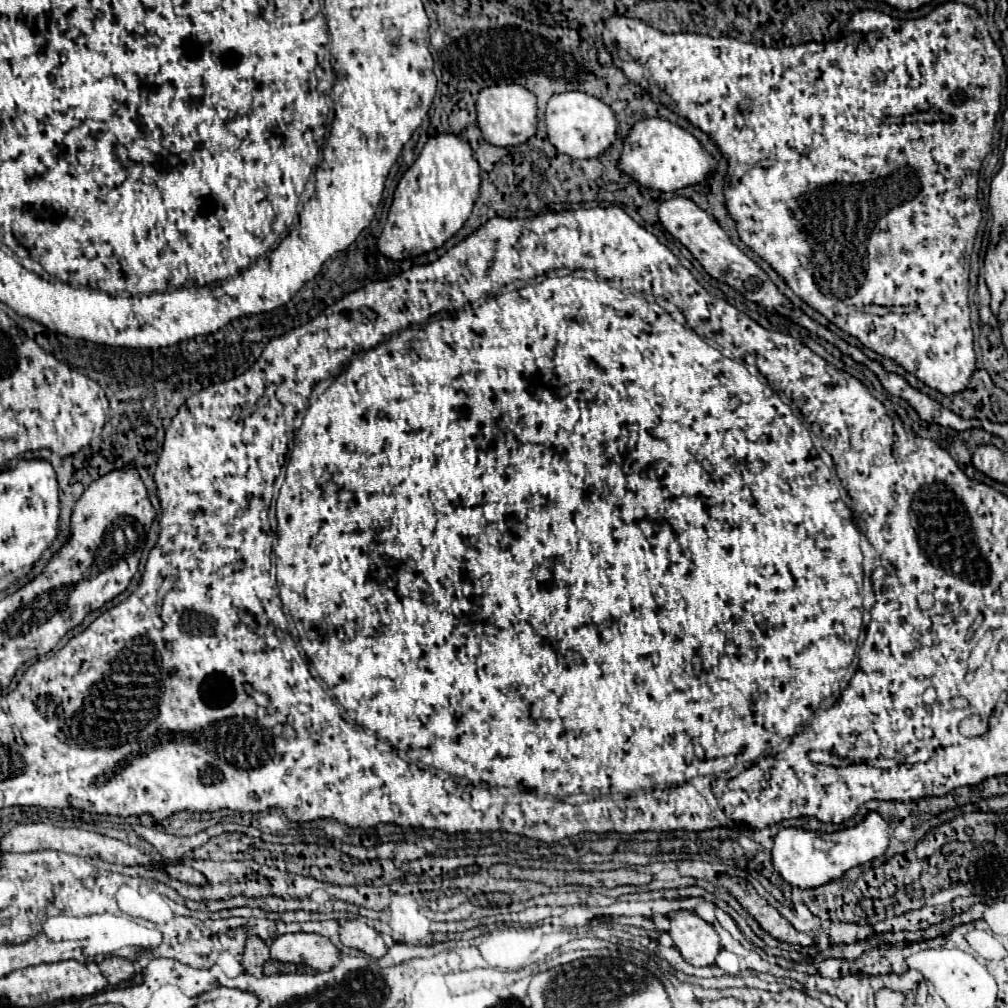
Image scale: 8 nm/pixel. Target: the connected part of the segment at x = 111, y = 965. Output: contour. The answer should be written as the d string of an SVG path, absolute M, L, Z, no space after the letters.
M107 957L103 963L99 963L99 969L111 985L117 985L119 981L127 981L135 975L133 963L123 957Z

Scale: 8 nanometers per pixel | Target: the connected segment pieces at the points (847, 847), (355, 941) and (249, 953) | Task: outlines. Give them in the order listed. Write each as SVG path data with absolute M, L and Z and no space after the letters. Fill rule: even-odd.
M869 811L865 815L865 819L861 823L857 823L855 827L849 829L841 829L839 831L839 839L837 835L829 841L829 847L819 849L819 839L815 831L809 829L795 829L795 827L787 827L781 829L775 835L775 843L771 849L773 855L773 865L779 871L779 875L795 887L801 889L811 889L811 887L819 887L825 885L833 879L839 879L847 869L873 861L877 857L881 857L887 851L887 843L889 843L889 825L883 821L883 817L875 811Z
M351 919L351 921L345 921L339 929L341 933L341 943L347 945L347 947L355 947L375 959L381 959L387 951L385 943L383 943L383 937L371 929L369 925L365 925L363 921L359 919Z
M249 937L247 945L245 945L245 953L243 953L243 961L241 965L245 967L247 973L253 973L255 977L263 975L263 963L269 959L269 947L265 945L265 941L261 937Z

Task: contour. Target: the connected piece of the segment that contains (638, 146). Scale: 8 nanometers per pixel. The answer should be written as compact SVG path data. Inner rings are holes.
M641 119L631 127L623 141L617 169L643 187L677 191L687 185L701 183L715 169L715 161L703 151L699 141L679 125L673 125L665 119Z

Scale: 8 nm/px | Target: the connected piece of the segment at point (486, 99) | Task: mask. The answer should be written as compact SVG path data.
M493 85L485 87L477 97L477 123L483 133L483 139L497 147L511 147L525 143L535 133L537 123L537 101L535 95L529 93L521 85Z

